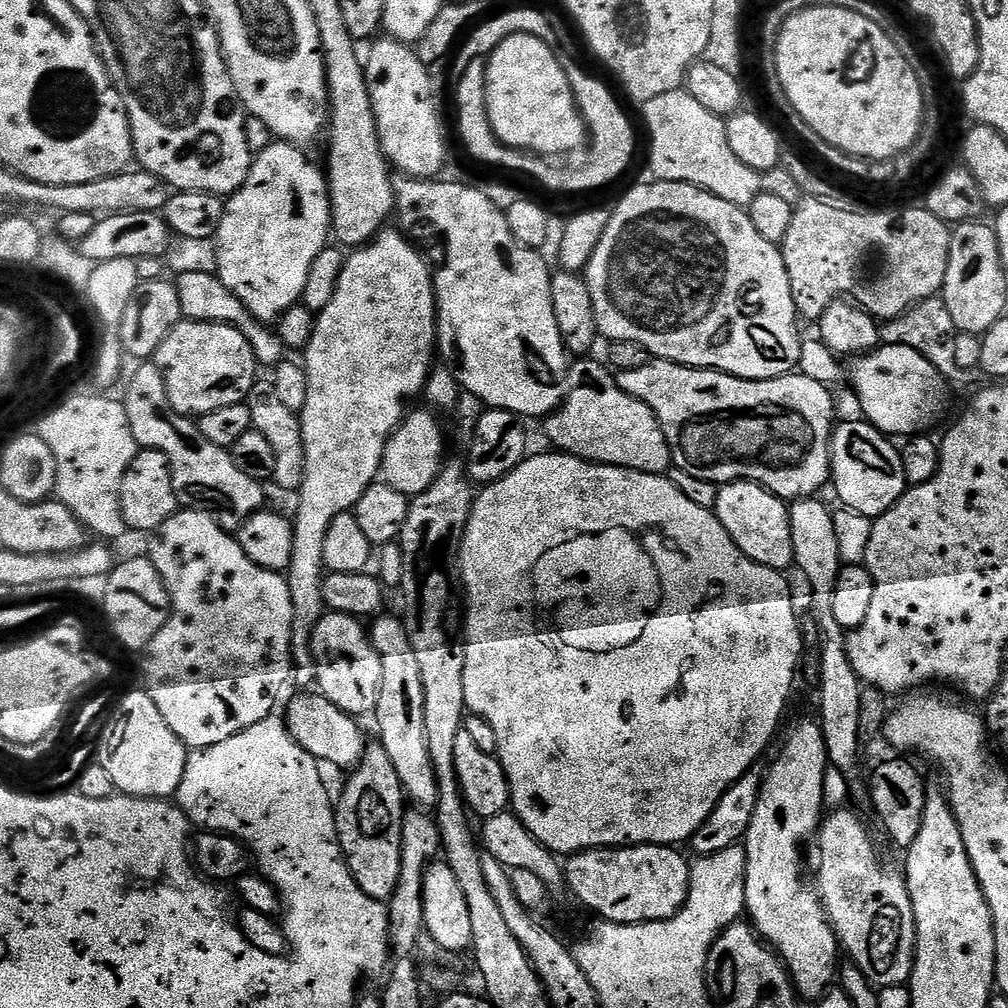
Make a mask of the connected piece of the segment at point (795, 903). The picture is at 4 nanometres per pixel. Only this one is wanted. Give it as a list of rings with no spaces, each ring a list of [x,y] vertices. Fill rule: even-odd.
[[[815,719],[804,720],[788,736],[788,745],[780,752],[780,757],[772,764],[768,778],[760,784],[760,798],[754,818],[748,827],[746,847],[748,850],[748,907],[747,915],[761,937],[783,959],[790,969],[790,975],[799,995],[819,998],[833,987],[837,979],[836,959],[842,956],[842,945],[836,930],[822,903],[821,897],[808,889],[804,881],[804,868],[800,865],[800,847],[807,836],[815,837],[825,819],[824,783],[828,780],[827,742],[821,725]]]

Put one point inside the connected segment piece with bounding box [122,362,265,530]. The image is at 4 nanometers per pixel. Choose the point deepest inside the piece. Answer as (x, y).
(205, 478)

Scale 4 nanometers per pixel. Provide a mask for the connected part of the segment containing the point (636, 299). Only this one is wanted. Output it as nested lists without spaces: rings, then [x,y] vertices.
[[[661,180],[652,184],[640,184],[632,188],[620,200],[620,205],[611,209],[608,225],[590,258],[586,269],[586,279],[590,298],[594,302],[594,318],[596,331],[605,341],[621,340],[622,342],[638,342],[638,346],[646,346],[649,357],[657,360],[669,360],[675,364],[685,364],[688,368],[712,368],[715,372],[728,372],[743,380],[773,380],[779,376],[787,376],[797,371],[796,363],[800,360],[799,371],[806,378],[814,378],[814,382],[831,385],[832,367],[838,363],[837,357],[819,338],[808,340],[800,348],[800,328],[796,325],[798,313],[794,306],[794,294],[790,290],[790,274],[786,270],[783,251],[770,243],[758,230],[754,230],[754,222],[747,211],[738,205],[732,205],[706,189],[692,184],[679,184],[676,181]]]

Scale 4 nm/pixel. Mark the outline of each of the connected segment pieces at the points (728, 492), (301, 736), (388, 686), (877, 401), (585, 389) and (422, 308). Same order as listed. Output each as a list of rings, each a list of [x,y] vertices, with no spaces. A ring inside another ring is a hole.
[[[735,480],[733,484],[723,485],[717,491],[714,511],[724,529],[730,534],[730,538],[742,550],[742,554],[746,554],[754,562],[767,568],[785,570],[784,568],[788,567],[791,569],[794,564],[794,542],[790,530],[788,509],[789,505],[785,501],[773,492],[768,492],[761,484],[753,484],[751,480]]]
[[[296,694],[288,704],[288,716],[286,723],[292,737],[298,741],[308,751],[311,756],[315,756],[317,761],[325,762],[329,760],[332,764],[337,764],[340,768],[355,769],[356,765],[364,759],[366,741],[364,732],[359,728],[357,717],[348,715],[334,702],[330,702],[322,694],[308,696],[312,694]]]
[[[380,614],[371,621],[370,639],[382,662],[382,686],[380,701],[376,703],[374,719],[380,723],[380,737],[384,749],[390,754],[404,791],[417,800],[417,805],[435,805],[439,801],[442,785],[432,762],[426,736],[426,698],[422,690],[422,670],[418,670],[418,658],[414,658],[414,646],[408,637],[408,625],[399,615]]]
[[[885,344],[853,359],[852,388],[860,399],[863,419],[889,437],[911,438],[927,433],[940,420],[948,404],[946,381],[918,350]]]
[[[577,359],[569,367],[564,403],[543,421],[552,443],[549,445],[591,464],[609,464],[655,476],[667,473],[673,467],[672,451],[658,418],[648,404],[619,388],[615,375],[603,363],[592,359]]]
[[[384,230],[376,236],[371,242],[363,247],[357,247],[344,261],[344,269],[338,278],[338,286],[334,290],[334,298],[326,302],[326,306],[316,317],[314,334],[310,338],[308,347],[303,349],[302,363],[304,373],[306,374],[306,386],[308,387],[308,397],[306,406],[298,413],[300,418],[300,429],[302,430],[302,442],[304,443],[304,481],[298,493],[300,501],[296,504],[296,516],[294,515],[294,527],[292,537],[294,538],[294,550],[290,558],[290,566],[286,570],[286,579],[290,586],[290,602],[294,606],[294,622],[292,623],[292,680],[297,684],[297,689],[308,690],[316,684],[316,659],[312,656],[312,639],[314,630],[318,622],[326,614],[326,605],[324,602],[324,578],[326,569],[324,559],[322,558],[322,549],[326,543],[326,530],[330,530],[330,522],[338,518],[338,514],[343,512],[352,512],[356,507],[358,498],[366,494],[366,490],[371,484],[377,483],[378,477],[382,472],[384,463],[384,451],[388,445],[388,437],[396,431],[396,427],[404,421],[406,413],[409,411],[412,399],[419,397],[424,391],[424,384],[428,380],[428,374],[432,370],[434,363],[434,353],[438,348],[436,339],[436,286],[434,283],[434,272],[428,264],[399,236],[401,233],[388,232]]]

